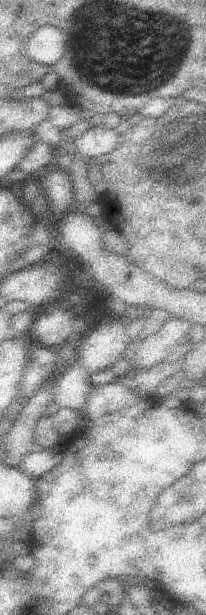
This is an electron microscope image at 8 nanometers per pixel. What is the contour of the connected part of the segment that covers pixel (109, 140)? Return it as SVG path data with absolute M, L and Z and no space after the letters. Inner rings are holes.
M103 123L87 129L71 144L74 146L73 151L81 153L91 162L98 156L111 153L119 145L120 134L117 129L109 128Z

